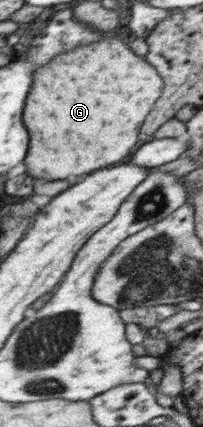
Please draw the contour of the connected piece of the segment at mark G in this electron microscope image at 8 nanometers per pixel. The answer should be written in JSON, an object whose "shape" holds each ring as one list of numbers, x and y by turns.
{"shape":[[108,38,58,54,58,58,52,58,34,72,34,86,30,88,30,98,26,98,26,126,30,126,30,134,34,134,34,142,30,142,30,162,26,162,28,174,44,180,64,180,110,166,132,154,138,144,140,126,161,96,163,86,163,78,154,66,136,56,122,40]]}

